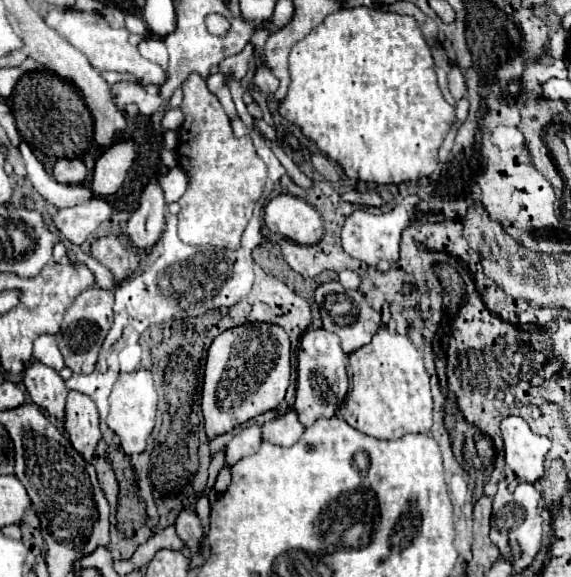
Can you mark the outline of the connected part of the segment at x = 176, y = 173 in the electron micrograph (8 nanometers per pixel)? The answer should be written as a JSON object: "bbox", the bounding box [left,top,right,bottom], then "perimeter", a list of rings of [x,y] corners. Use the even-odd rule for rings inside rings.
{"bbox":[162,165,190,203],"perimeter":[[[180,165],[172,167],[162,179],[162,189],[164,189],[164,197],[166,197],[166,203],[174,203],[174,201],[180,201],[180,197],[184,195],[186,187],[188,187],[188,181],[190,177],[186,175],[186,169],[182,169]]]}

